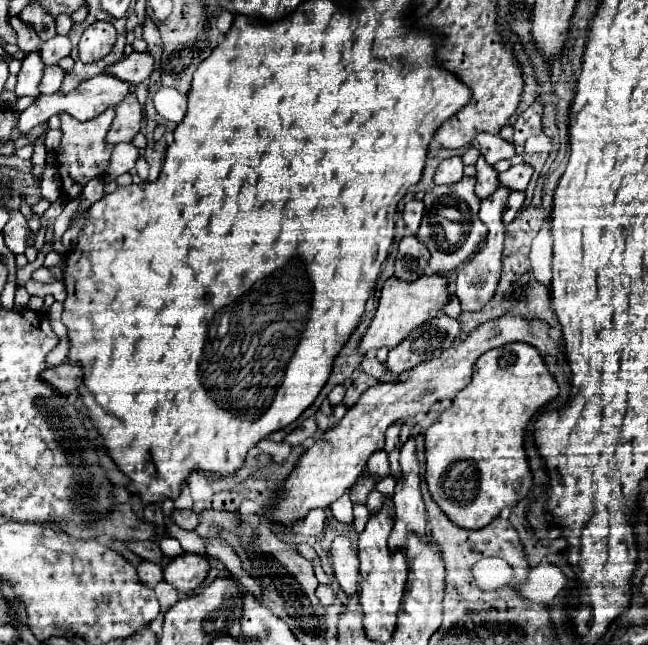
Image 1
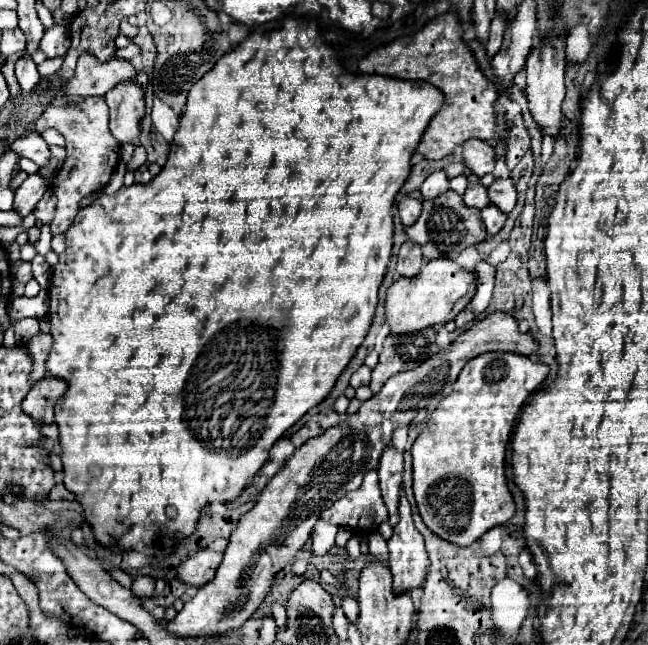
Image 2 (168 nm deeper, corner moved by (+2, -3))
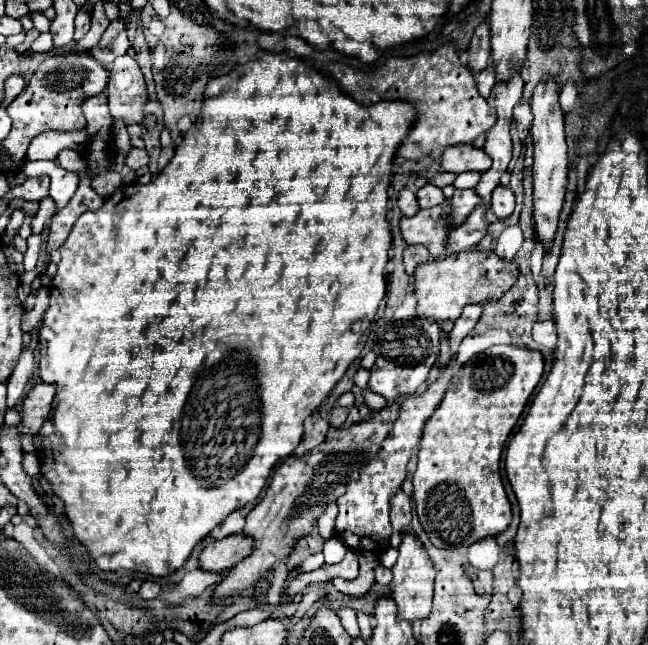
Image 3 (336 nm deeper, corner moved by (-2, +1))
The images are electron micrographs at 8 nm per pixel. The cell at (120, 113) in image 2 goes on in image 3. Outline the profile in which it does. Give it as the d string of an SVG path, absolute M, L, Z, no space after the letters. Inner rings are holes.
M123 55L109 67L109 111L113 119L125 119L125 125L137 125L143 121L143 107L147 103L145 79L135 59Z

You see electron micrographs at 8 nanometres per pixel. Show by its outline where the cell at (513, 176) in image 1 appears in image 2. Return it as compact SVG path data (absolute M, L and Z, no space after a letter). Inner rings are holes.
M497 179L489 185L489 199L493 205L497 205L501 211L509 213L515 203L517 203L517 189L515 189L515 183L513 179Z

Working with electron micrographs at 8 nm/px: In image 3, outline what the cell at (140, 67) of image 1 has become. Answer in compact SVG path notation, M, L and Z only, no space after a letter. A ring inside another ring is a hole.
M61 55L45 59L35 69L27 89L13 103L7 105L7 113L13 121L13 127L7 139L1 143L1 147L13 161L13 167L9 171L21 171L27 147L35 135L43 131L77 131L86 127L86 118L79 113L79 107L85 99L99 95L105 89L107 79L109 71L101 67L99 61L87 55L75 55L69 57L69 61L65 61L65 57Z

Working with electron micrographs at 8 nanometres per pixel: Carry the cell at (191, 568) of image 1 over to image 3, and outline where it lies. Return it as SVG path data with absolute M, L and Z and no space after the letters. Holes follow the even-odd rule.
M243 533L223 537L221 541L209 543L199 555L199 563L205 571L231 571L241 559L249 557L253 549L253 539Z

